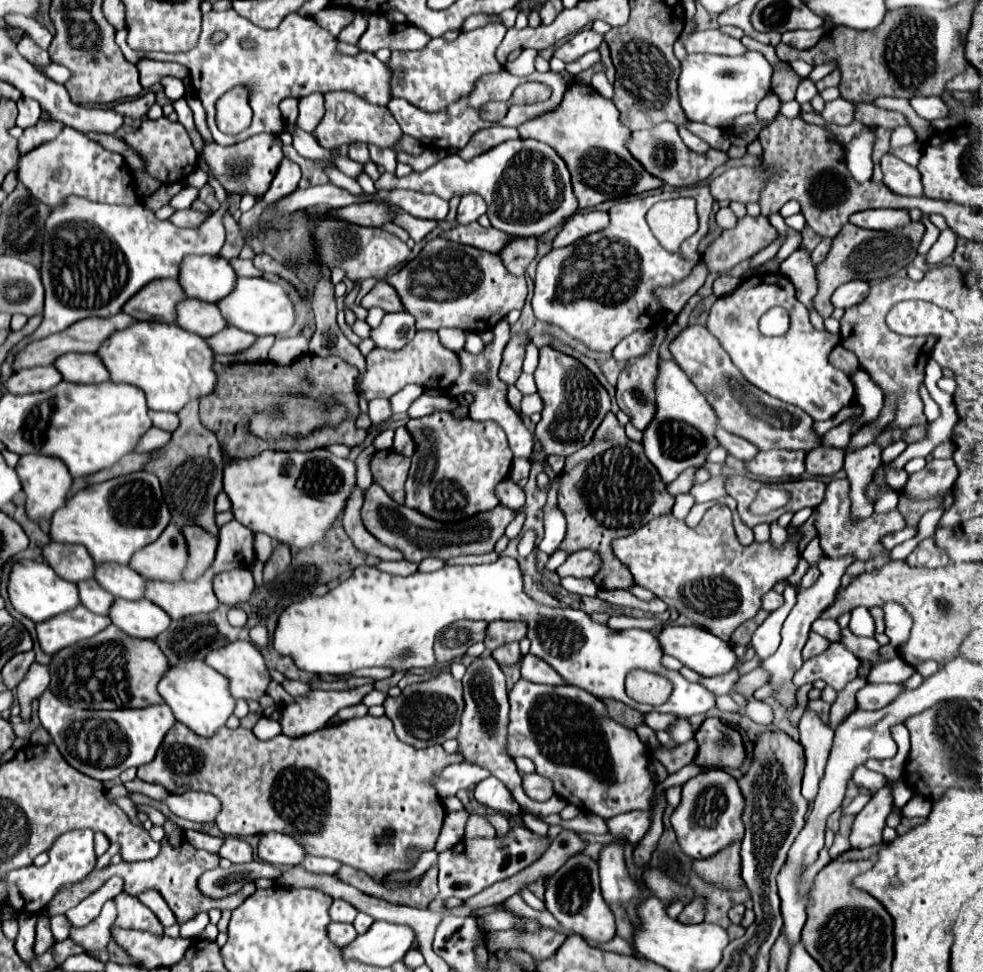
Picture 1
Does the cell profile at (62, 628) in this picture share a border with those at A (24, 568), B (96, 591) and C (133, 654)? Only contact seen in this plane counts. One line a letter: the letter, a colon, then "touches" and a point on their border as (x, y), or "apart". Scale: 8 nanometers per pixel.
A: touches (58, 614)
B: touches (92, 611)
C: touches (81, 639)

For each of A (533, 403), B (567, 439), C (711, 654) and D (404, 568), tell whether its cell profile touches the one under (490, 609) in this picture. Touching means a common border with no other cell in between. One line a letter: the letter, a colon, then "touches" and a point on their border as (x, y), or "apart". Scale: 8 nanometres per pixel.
A: apart
B: apart
C: touches (658, 643)
D: touches (391, 573)

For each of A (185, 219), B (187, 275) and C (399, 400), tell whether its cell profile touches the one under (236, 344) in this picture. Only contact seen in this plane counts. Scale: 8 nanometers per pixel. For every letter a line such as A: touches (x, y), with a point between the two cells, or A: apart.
A: apart
B: apart
C: apart

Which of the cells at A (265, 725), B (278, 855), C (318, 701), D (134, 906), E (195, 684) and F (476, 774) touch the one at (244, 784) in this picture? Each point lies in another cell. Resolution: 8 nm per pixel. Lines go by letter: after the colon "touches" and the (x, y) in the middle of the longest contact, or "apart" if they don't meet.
A: touches (264, 739)
B: touches (288, 835)
C: touches (303, 735)
D: apart
E: touches (197, 733)
F: touches (437, 775)

